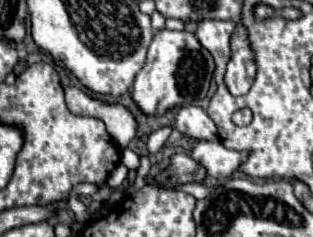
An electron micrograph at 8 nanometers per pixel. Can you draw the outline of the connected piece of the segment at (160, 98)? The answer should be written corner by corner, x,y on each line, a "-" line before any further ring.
160,29
154,33
154,39
148,47
148,59
144,67
138,71
132,85
132,99
144,113
164,113
170,107
180,107
184,103
194,103
206,97
214,61
210,55
200,55
202,45
198,43
194,33
188,31
170,31

